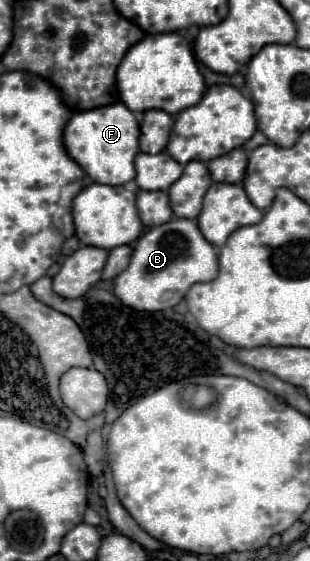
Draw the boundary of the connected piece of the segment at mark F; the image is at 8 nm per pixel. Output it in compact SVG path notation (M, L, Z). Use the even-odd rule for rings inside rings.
M123 103L75 113L63 131L63 143L71 159L75 159L95 183L125 185L135 177L133 159L139 153L139 123Z

